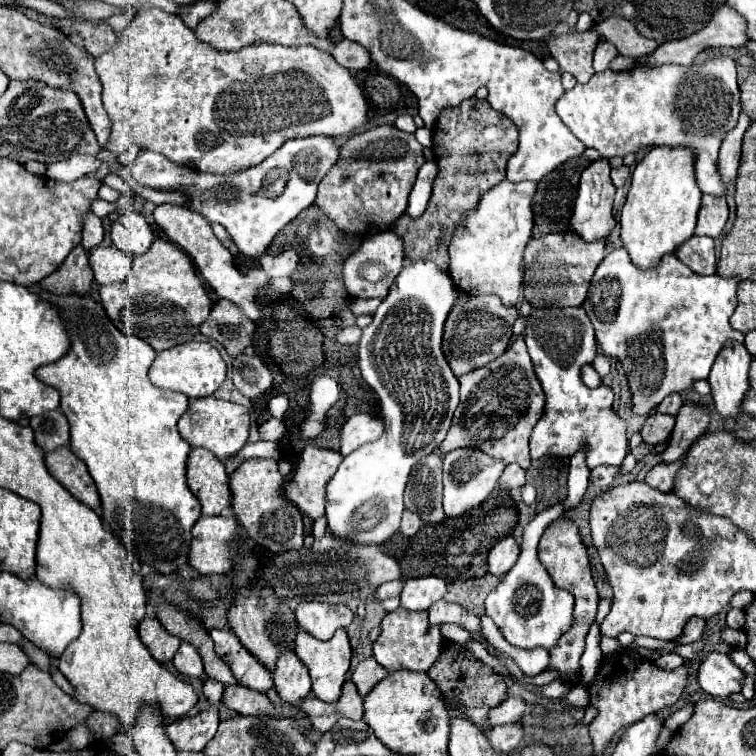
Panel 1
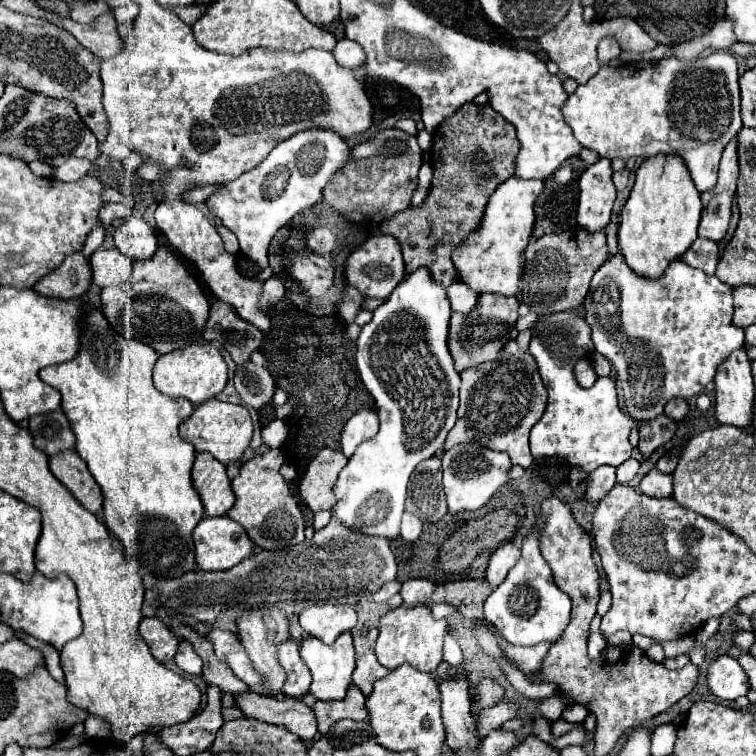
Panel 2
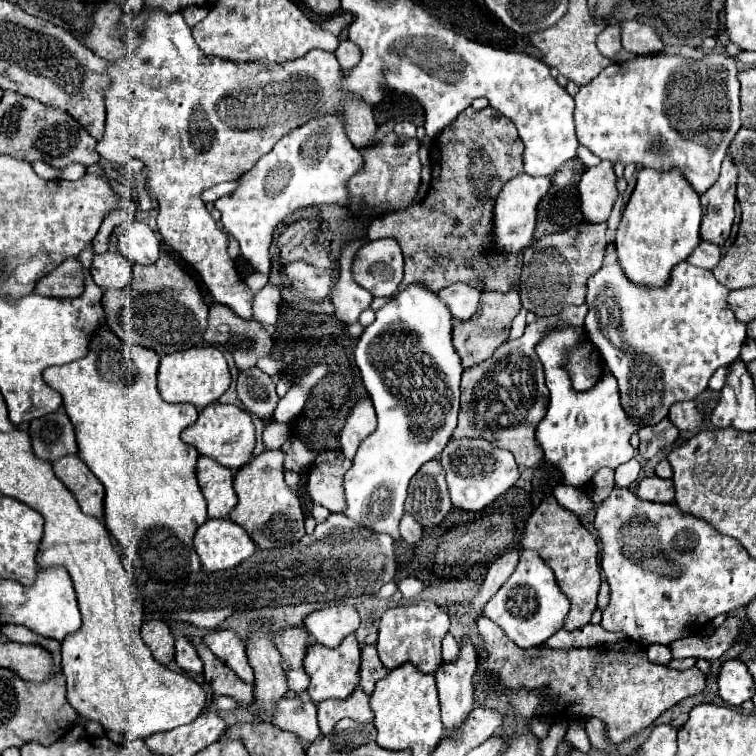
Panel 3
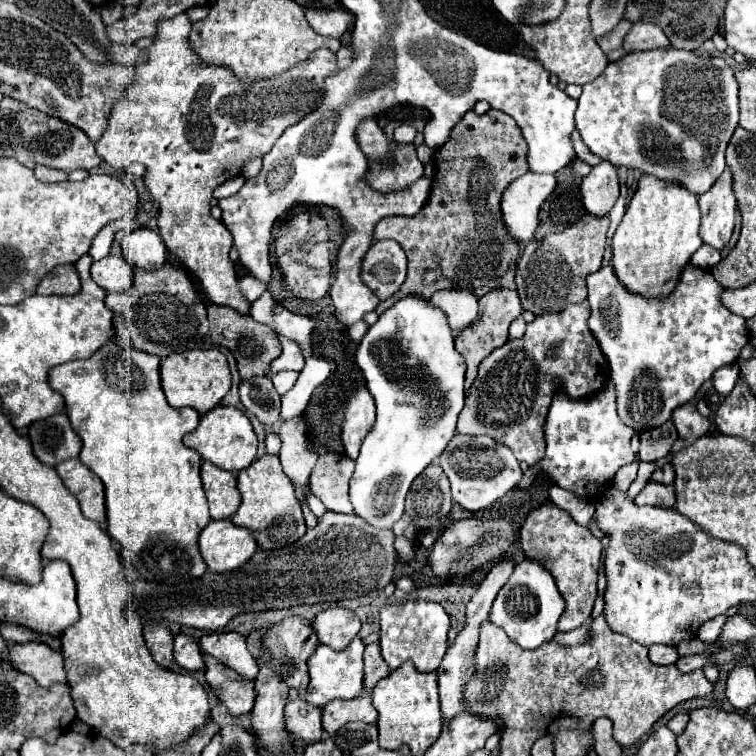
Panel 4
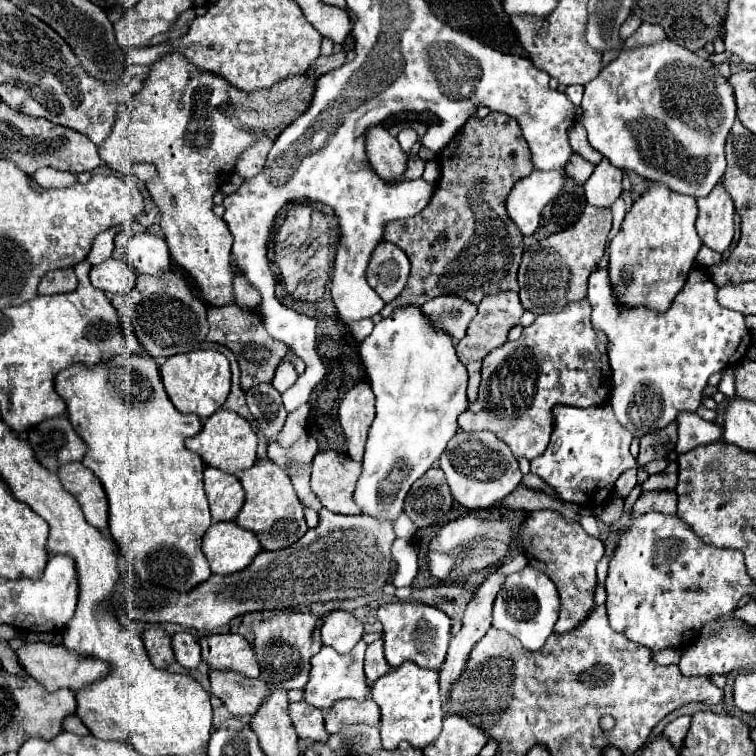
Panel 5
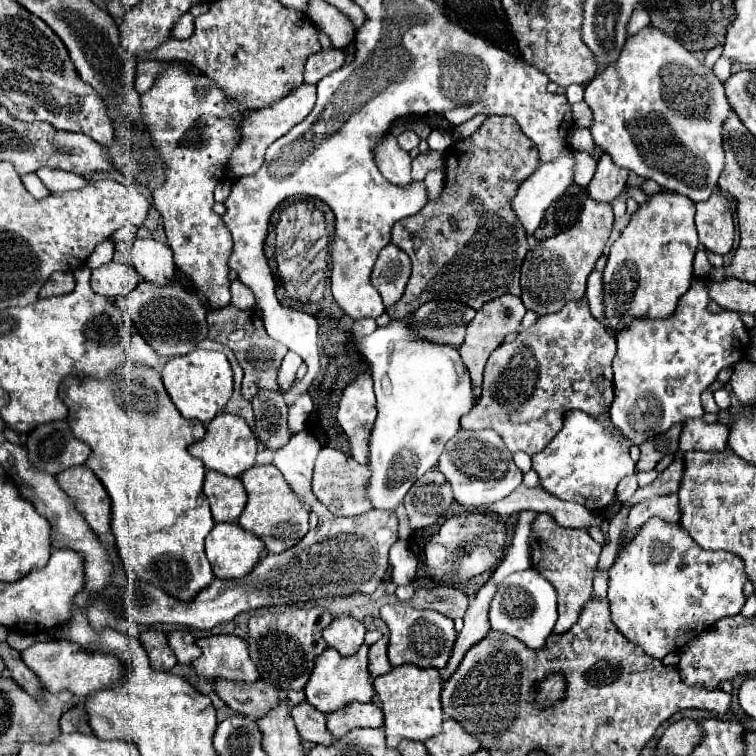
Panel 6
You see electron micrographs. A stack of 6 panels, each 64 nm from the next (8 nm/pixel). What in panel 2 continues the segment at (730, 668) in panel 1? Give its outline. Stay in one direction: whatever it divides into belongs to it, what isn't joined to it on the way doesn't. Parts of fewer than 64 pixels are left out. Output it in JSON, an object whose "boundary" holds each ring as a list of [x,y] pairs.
{"boundary":[[[718,656],[710,662],[706,684],[714,696],[730,702],[744,696],[750,688],[746,672],[732,656]]]}

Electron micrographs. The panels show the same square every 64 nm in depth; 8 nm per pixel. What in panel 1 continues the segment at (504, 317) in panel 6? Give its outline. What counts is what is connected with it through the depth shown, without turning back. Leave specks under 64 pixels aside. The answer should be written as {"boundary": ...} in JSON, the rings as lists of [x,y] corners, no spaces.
{"boundary":[[[470,296],[466,304],[454,304],[444,324],[444,342],[442,352],[446,352],[446,360],[456,378],[462,374],[482,368],[488,362],[496,360],[508,348],[508,340],[512,336],[512,324],[518,318],[516,308],[508,308],[496,296]]]}

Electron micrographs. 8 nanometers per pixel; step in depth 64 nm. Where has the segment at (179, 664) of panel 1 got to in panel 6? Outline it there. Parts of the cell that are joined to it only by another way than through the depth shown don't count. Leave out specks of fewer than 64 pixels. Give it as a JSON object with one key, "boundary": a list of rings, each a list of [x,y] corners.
{"boundary":[[[176,630],[168,636],[168,644],[174,650],[176,658],[180,664],[192,664],[192,660],[196,660],[200,656],[200,648],[196,644],[196,638],[192,636],[190,630]]]}

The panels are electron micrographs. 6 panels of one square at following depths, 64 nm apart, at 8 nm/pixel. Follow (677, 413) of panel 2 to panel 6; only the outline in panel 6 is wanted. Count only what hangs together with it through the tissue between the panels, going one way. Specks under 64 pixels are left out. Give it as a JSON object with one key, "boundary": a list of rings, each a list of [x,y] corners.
{"boundary":[[[702,418],[686,420],[680,436],[680,450],[706,450],[720,452],[728,448],[728,426],[726,424],[706,424]]]}

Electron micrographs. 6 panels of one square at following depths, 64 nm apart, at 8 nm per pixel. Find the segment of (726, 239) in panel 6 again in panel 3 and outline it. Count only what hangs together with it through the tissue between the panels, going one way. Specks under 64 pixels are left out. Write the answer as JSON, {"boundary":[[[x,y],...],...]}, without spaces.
{"boundary":[[[726,156],[716,184],[708,188],[704,194],[700,194],[702,240],[722,246],[730,236],[730,228],[734,222],[734,204],[736,204],[736,178],[738,178],[738,170],[734,168],[730,156]]]}

